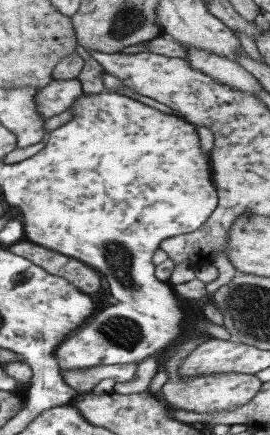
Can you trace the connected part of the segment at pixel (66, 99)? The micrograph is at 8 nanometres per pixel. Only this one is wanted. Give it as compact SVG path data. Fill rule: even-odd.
M52 79L48 85L41 87L35 94L37 114L41 114L46 119L60 114L68 110L80 93L82 93L81 84L77 79Z

